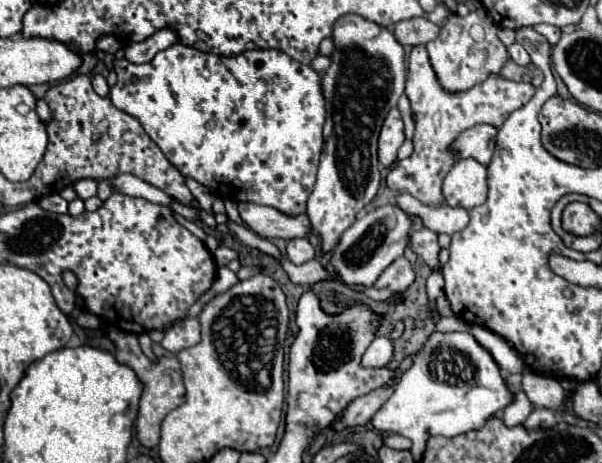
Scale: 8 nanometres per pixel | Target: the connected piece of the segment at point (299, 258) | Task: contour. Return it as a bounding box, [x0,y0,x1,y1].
[287,238,315,264]

